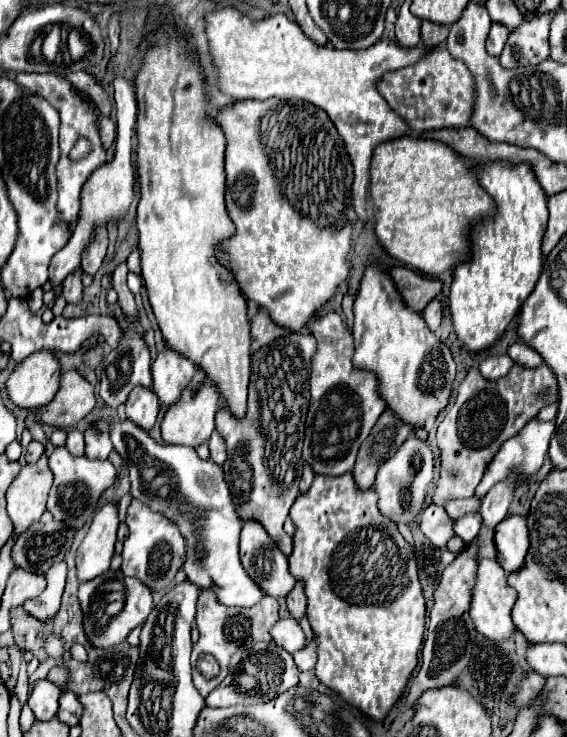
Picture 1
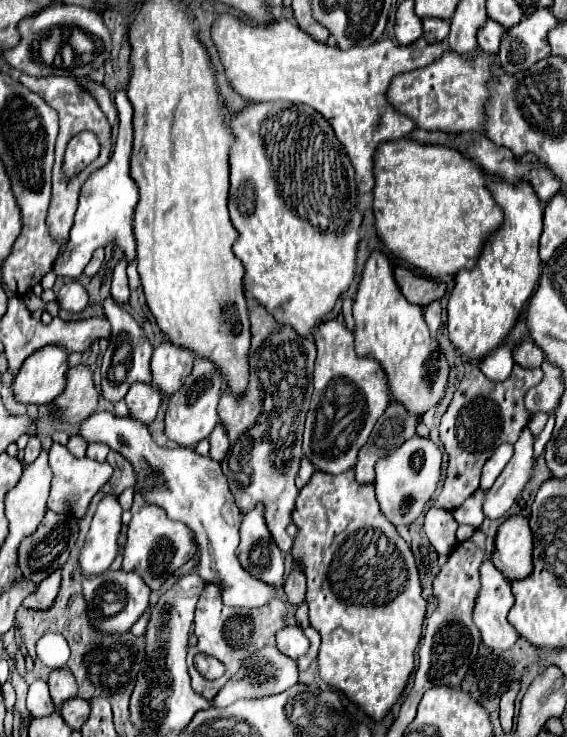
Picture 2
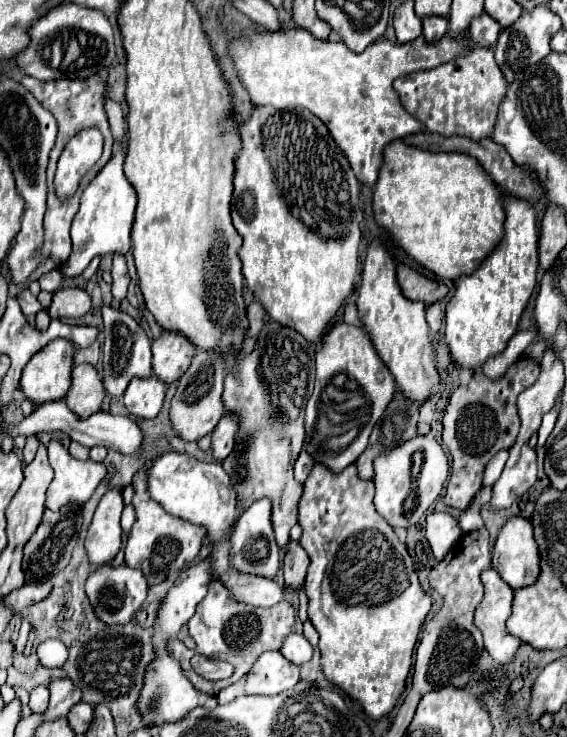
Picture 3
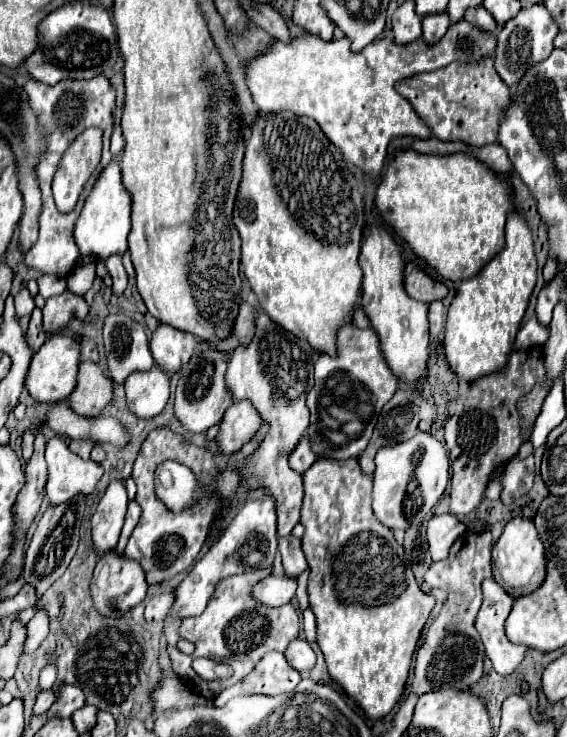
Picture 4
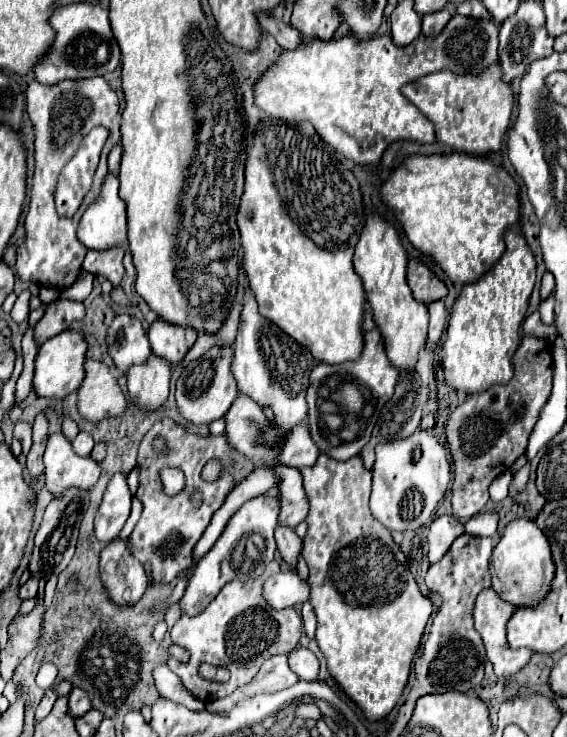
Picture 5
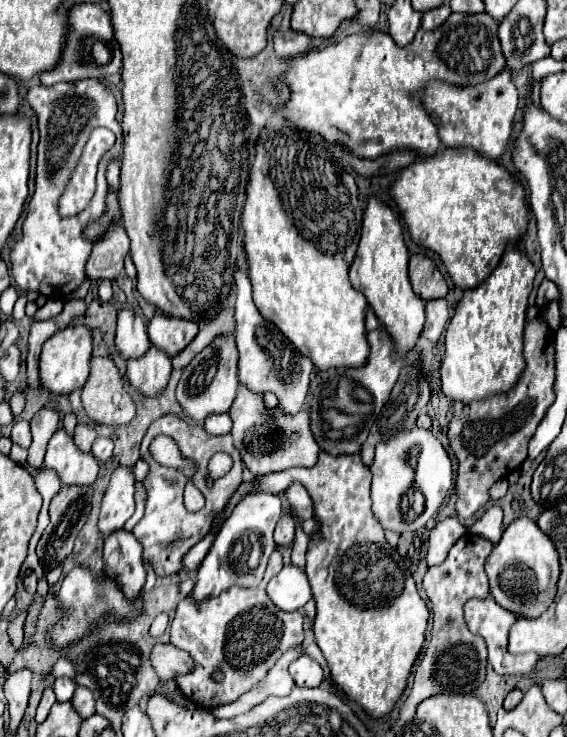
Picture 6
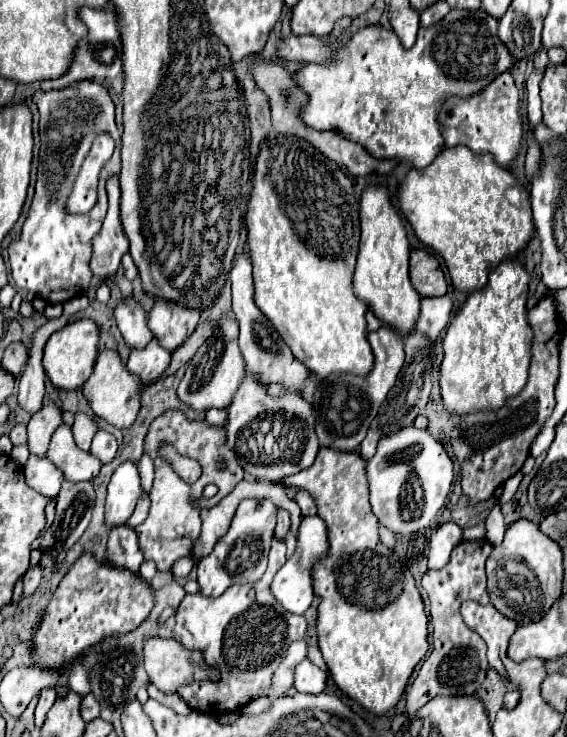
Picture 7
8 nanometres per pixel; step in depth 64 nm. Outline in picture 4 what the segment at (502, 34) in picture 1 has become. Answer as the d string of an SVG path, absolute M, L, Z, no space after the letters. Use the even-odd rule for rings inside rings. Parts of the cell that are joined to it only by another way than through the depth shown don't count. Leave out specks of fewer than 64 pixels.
M478 6L478 8L470 8L466 12L466 20L472 24L472 26L478 26L482 32L486 34L494 34L498 30L498 24L494 22L492 14L484 8L484 6Z

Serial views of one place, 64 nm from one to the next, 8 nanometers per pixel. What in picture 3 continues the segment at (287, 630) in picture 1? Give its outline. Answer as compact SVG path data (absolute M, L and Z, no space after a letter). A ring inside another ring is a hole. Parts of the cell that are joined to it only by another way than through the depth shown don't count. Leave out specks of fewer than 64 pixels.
M292 632L292 634L288 634L288 636L284 638L280 652L282 652L282 654L284 654L284 658L288 658L292 664L300 666L300 664L310 662L310 658L312 658L312 652L314 652L314 650L312 650L310 642L304 638L304 634Z

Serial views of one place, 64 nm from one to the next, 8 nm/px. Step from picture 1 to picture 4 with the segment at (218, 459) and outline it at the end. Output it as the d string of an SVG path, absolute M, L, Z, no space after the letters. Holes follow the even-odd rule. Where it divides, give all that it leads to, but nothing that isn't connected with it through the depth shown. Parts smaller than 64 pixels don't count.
M232 404L218 428L218 454L228 456L238 452L258 430L260 422L256 420L256 412L252 412L252 404Z

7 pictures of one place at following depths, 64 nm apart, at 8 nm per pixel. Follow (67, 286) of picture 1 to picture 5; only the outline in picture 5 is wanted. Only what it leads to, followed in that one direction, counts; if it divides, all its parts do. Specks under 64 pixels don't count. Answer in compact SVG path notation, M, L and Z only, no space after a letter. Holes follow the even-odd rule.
M58 298L56 302L50 302L46 306L44 318L36 324L36 330L34 330L38 344L64 332L74 320L82 320L84 314L86 314L86 308L82 302L62 300L62 298Z

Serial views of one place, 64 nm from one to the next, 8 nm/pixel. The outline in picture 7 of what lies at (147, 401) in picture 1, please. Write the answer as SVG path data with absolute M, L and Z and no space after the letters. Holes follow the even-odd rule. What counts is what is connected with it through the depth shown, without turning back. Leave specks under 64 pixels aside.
M152 340L148 348L140 352L130 352L126 368L128 372L136 374L142 384L154 384L166 372L168 364L170 364L170 354L164 348L160 348L156 340Z

